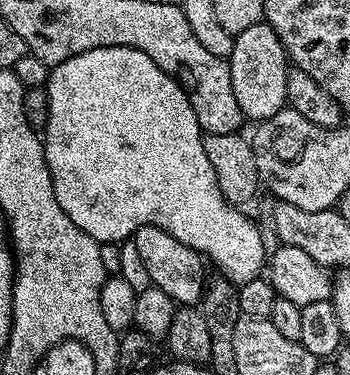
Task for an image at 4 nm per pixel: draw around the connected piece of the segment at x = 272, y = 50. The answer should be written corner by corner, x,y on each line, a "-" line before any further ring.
261,19
258,23
246,27
246,31
235,34
232,54
226,60
230,67
230,83
234,83
234,99
238,99
238,107
249,122
265,121
285,108
288,100
286,75
290,62
284,45
267,21

